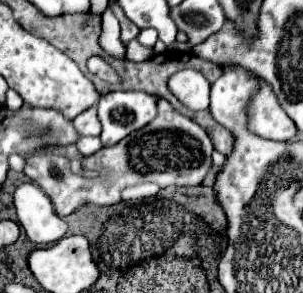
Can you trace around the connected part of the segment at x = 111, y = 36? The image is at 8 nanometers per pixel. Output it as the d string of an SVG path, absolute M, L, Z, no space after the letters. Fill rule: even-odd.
M108 6L103 13L103 33L101 33L101 47L113 55L113 57L123 57L125 55L125 45L120 39L120 25L117 17Z

